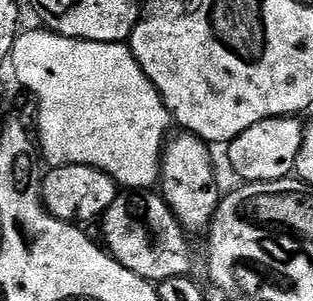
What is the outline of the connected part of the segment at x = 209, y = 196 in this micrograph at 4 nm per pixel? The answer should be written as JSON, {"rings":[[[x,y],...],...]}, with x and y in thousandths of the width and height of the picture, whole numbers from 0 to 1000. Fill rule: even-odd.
{"rings":[[[565,442],[530,472],[514,505],[514,591],[508,645],[527,678],[553,698],[594,771],[665,771],[668,741],[706,678],[712,625],[693,611],[693,568],[681,558],[671,478],[629,449]]]}

